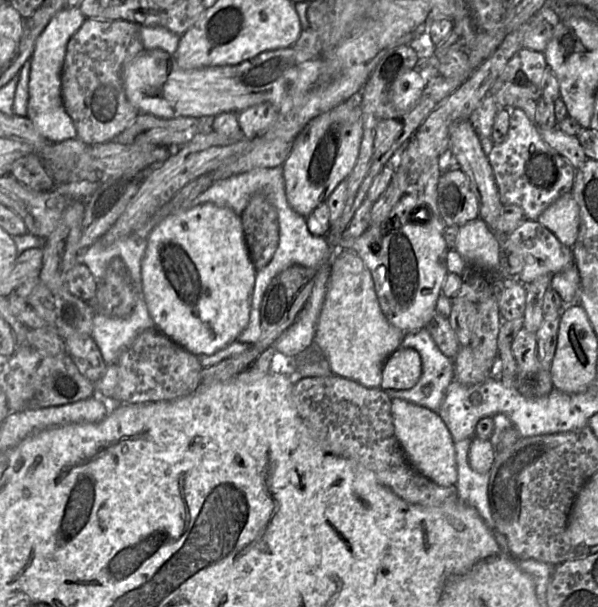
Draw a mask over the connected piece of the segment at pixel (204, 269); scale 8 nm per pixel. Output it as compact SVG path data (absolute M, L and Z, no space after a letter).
M207 202L193 208L179 210L166 216L149 234L142 260L142 286L150 316L159 331L196 356L212 355L236 341L246 328L251 310L251 297L255 285L256 268L252 262L242 226L241 216L228 207Z

